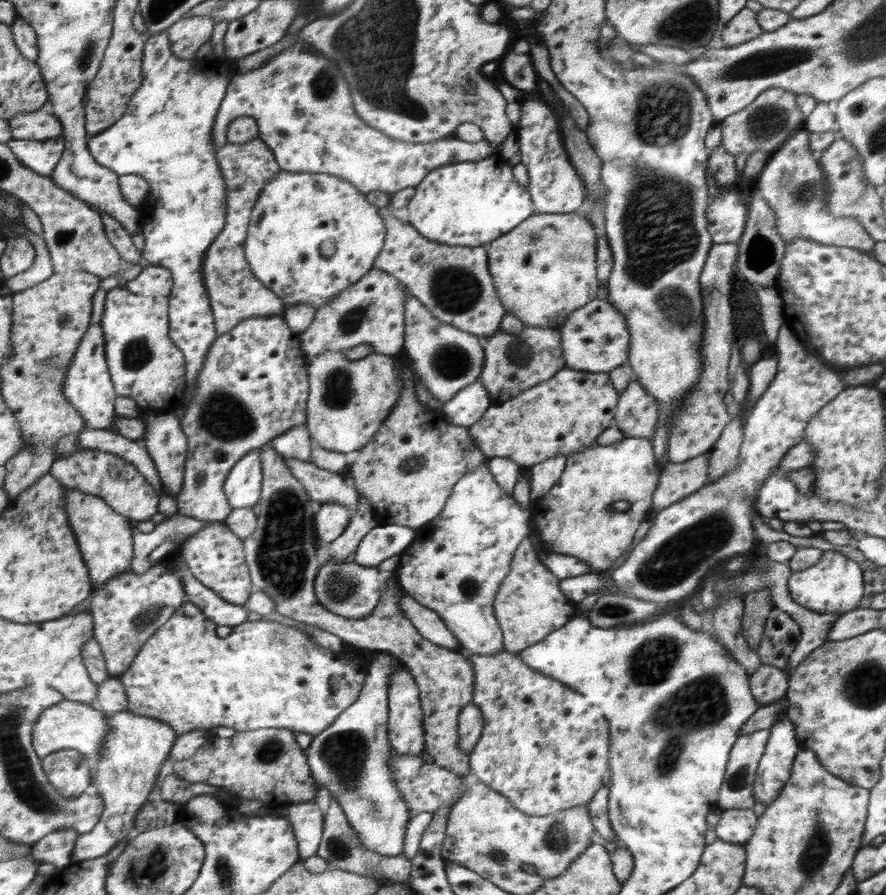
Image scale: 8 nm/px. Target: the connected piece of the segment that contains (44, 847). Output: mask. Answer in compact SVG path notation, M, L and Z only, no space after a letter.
M70 829L48 834L42 841L31 845L31 856L39 862L54 864L56 870L62 870L72 862L71 854L79 836Z

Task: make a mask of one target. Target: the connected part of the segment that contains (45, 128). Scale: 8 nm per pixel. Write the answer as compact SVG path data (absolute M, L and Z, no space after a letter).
M48 107L30 113L20 113L20 115L12 117L8 122L13 140L46 141L62 136L63 133L63 123L59 121L58 117L50 113Z

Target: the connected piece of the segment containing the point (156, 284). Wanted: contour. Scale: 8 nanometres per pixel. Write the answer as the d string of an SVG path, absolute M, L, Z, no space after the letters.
M144 265L134 280L123 283L124 287L134 294L142 296L169 296L174 288L174 275L168 267L160 265Z

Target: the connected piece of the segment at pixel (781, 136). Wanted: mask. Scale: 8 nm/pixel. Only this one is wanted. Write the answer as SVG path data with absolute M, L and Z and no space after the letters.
M775 87L764 91L743 110L719 122L722 129L722 146L726 152L734 156L748 156L754 152L771 156L784 146L788 138L803 130L806 119L798 109L798 95Z

